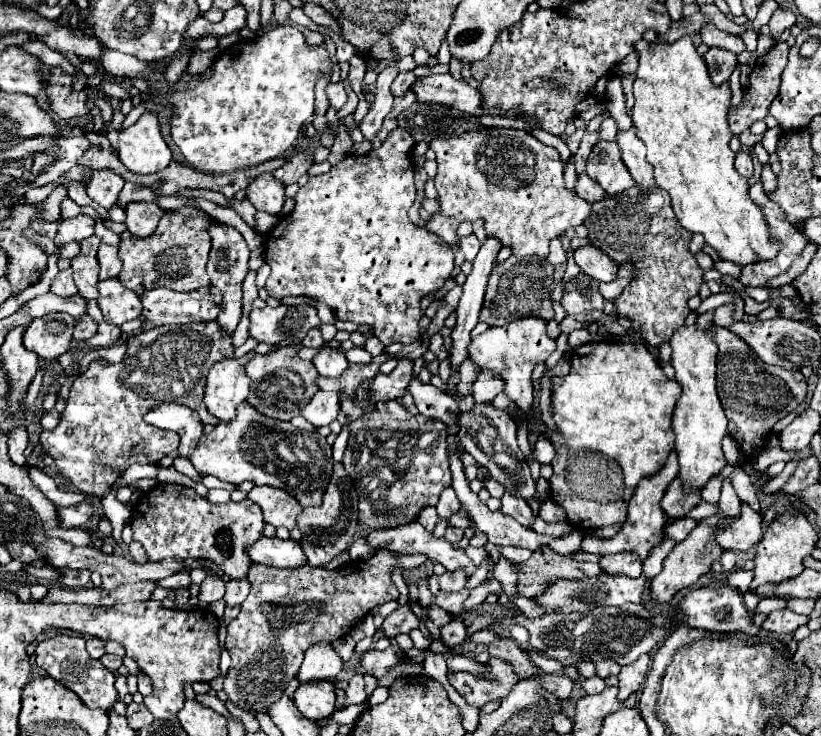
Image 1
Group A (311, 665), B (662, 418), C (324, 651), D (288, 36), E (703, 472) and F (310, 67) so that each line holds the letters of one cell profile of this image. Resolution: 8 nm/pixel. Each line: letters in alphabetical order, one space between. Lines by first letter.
A C
B
D F
E

